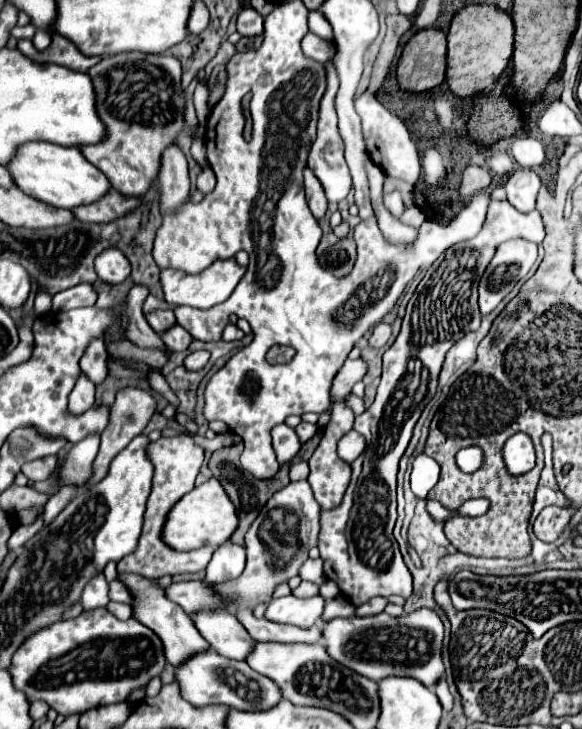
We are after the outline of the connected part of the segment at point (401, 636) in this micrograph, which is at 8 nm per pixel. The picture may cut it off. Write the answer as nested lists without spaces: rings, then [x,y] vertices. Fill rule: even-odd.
[[[419,607],[401,617],[389,617],[387,613],[373,617],[337,617],[323,625],[323,643],[337,663],[377,683],[385,677],[413,677],[429,689],[433,689],[437,681],[445,677],[441,657],[443,635],[445,627],[441,617],[429,607]]]

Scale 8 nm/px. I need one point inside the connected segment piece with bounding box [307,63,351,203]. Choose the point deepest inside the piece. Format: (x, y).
(326, 159)

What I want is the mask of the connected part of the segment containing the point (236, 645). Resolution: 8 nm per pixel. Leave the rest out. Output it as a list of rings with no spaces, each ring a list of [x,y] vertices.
[[[197,613],[191,615],[191,619],[205,641],[227,659],[245,661],[245,657],[249,657],[249,651],[253,651],[253,645],[257,645],[253,637],[245,633],[241,621],[237,621],[237,617],[231,613]]]

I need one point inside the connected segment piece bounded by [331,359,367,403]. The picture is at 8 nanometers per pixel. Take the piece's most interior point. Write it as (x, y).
(352, 371)

